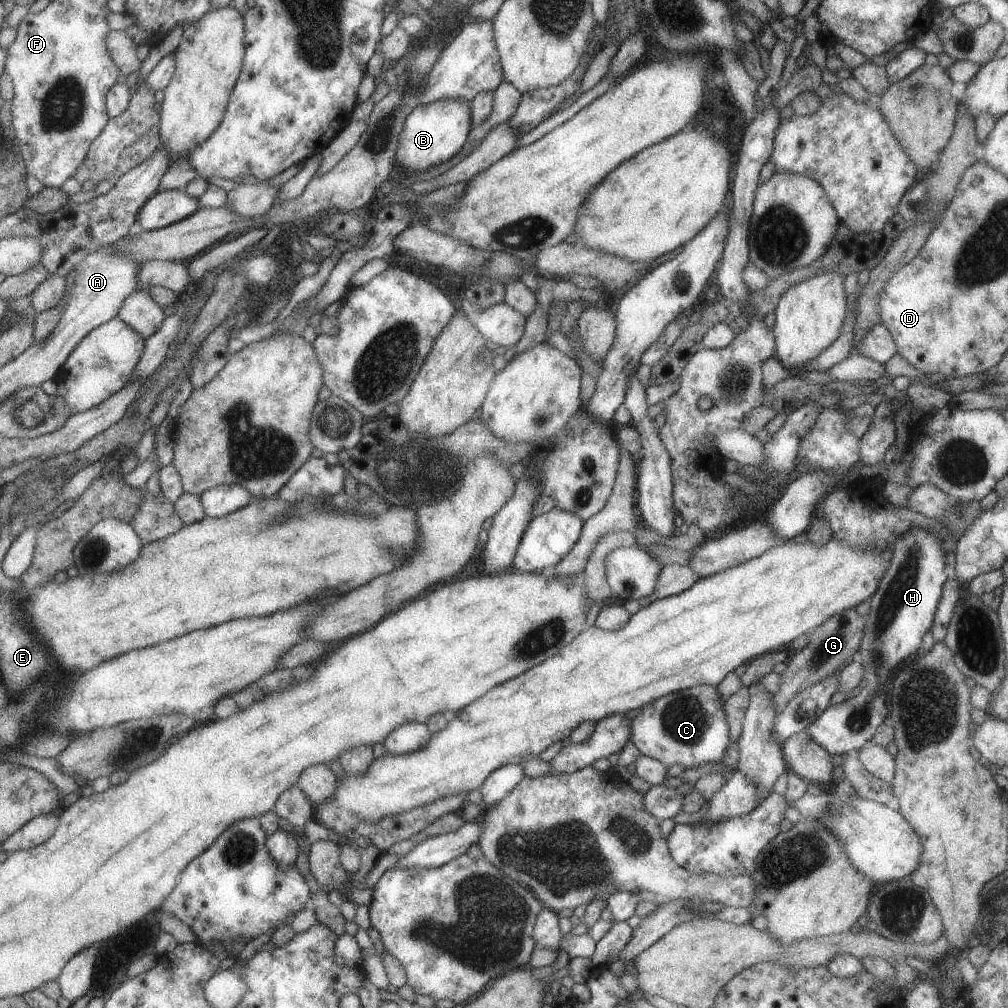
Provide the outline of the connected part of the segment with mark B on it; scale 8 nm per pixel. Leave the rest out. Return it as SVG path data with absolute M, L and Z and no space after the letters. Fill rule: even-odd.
M439 99L424 105L415 105L405 117L394 154L394 162L402 170L416 177L419 173L449 160L462 150L471 132L468 103L455 99Z

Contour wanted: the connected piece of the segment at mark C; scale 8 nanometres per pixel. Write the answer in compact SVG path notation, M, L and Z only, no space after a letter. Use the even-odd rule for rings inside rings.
M695 685L660 696L632 713L630 741L641 755L666 767L679 765L685 770L702 763L721 763L730 743L723 703L718 690L711 685Z

